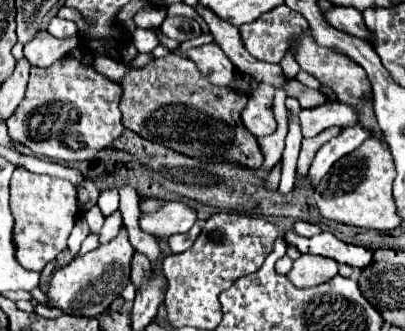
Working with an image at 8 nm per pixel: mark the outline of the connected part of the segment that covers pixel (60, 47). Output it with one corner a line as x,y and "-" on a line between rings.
47,29
37,31
37,35
25,43
25,57
31,65
37,67
49,67
57,59
65,57
69,51
79,47
79,35
73,35
73,39
57,39
49,35

